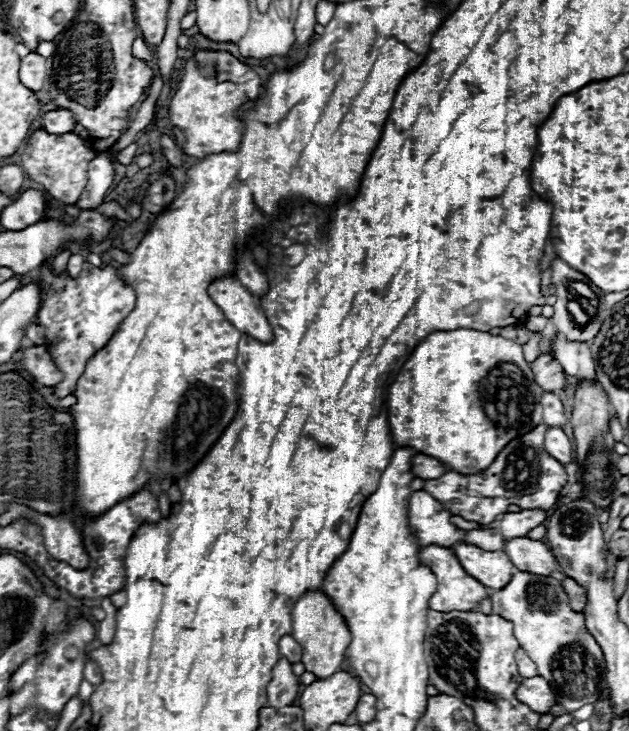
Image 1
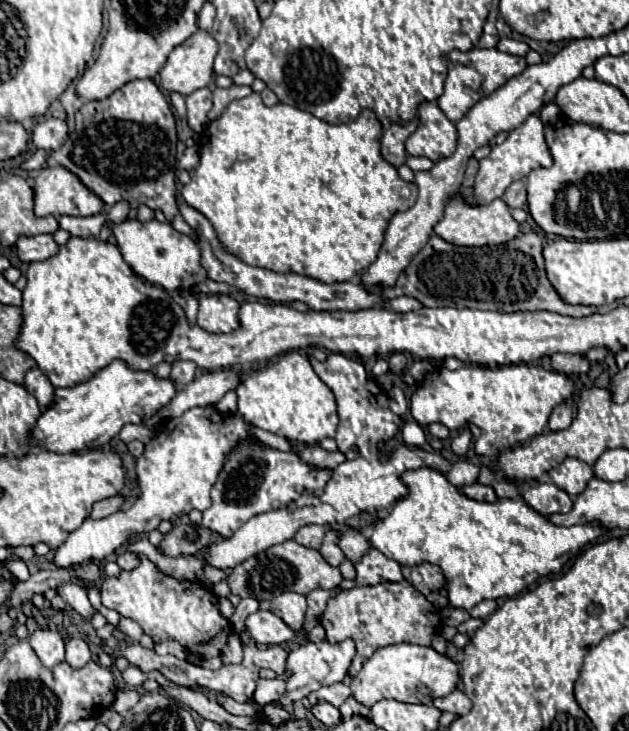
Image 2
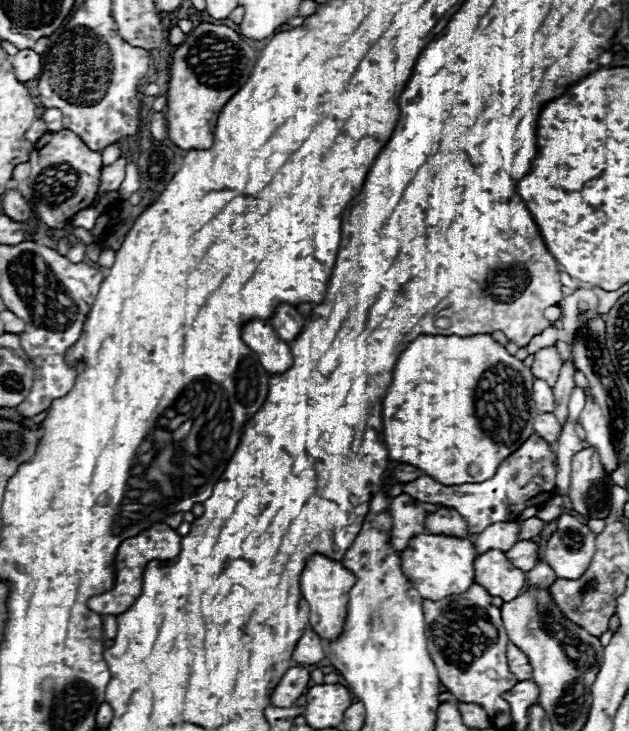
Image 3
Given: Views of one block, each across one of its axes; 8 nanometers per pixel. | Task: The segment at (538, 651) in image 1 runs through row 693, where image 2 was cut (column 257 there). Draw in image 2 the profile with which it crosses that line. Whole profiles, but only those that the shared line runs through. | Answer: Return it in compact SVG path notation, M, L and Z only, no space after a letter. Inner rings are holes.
M286 540L234 566L232 572L226 576L226 582L230 586L230 594L240 596L240 598L256 598L258 602L262 602L262 600L276 598L282 592L296 592L296 594L306 596L308 592L316 588L336 590L342 582L342 574L338 568L330 566L320 556L318 550L300 546L296 540Z

